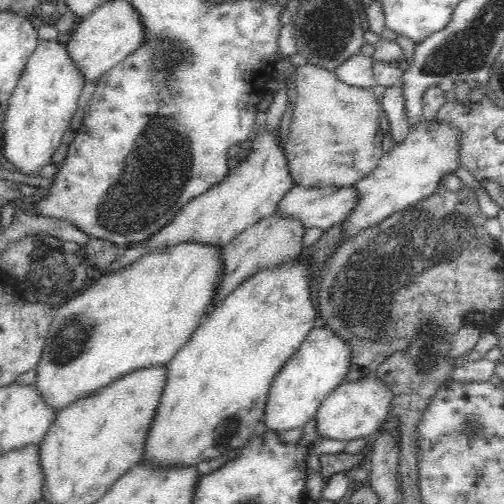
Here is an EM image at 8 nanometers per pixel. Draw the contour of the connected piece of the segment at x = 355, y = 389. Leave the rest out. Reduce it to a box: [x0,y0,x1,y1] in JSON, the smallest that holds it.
[314,375,393,443]

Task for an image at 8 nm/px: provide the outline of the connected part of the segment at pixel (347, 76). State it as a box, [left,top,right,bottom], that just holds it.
[334,53,375,89]

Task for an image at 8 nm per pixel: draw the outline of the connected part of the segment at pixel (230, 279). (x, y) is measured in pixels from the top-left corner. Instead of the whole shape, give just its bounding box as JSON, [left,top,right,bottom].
[206,214,304,315]

